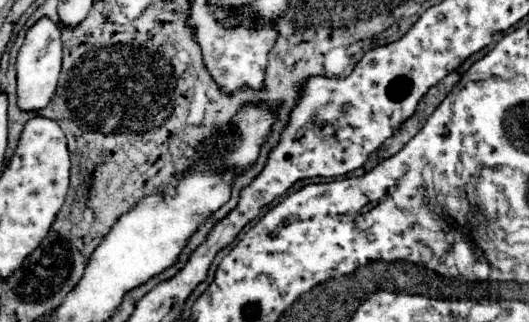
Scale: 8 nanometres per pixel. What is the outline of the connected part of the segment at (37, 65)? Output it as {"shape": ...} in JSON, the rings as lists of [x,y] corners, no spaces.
{"shape":[[[40,19],[26,35],[24,45],[18,53],[16,61],[16,71],[18,71],[18,87],[16,87],[16,97],[18,97],[18,107],[22,111],[40,111],[44,109],[58,85],[58,75],[60,75],[60,65],[62,65],[62,41],[60,41],[60,27],[52,23],[50,19]]]}

